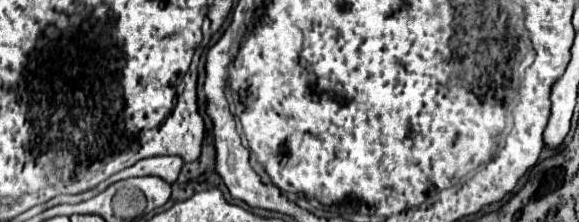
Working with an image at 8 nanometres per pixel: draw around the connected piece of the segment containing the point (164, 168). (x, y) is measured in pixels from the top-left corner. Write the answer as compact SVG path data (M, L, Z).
M152 156L152 158L144 158L144 160L138 160L134 166L126 168L126 170L120 170L116 172L114 176L106 178L104 182L100 182L98 186L82 192L82 194L74 194L74 196L54 196L50 202L52 206L54 204L62 204L62 202L70 202L70 204L76 204L76 202L82 202L82 200L88 200L88 198L94 198L96 194L100 194L102 190L106 190L110 184L118 182L118 180L126 180L126 178L132 178L132 176L158 176L162 178L164 182L172 184L178 174L180 174L180 168L182 168L182 158L178 156Z

